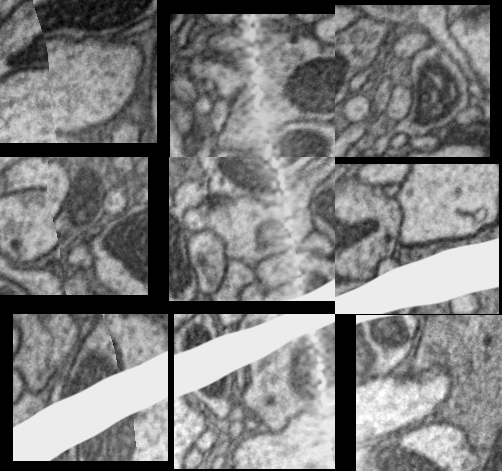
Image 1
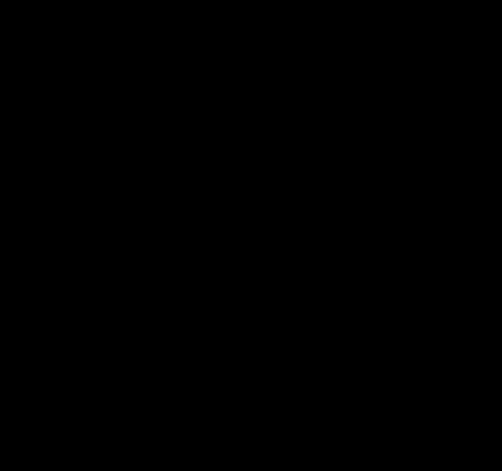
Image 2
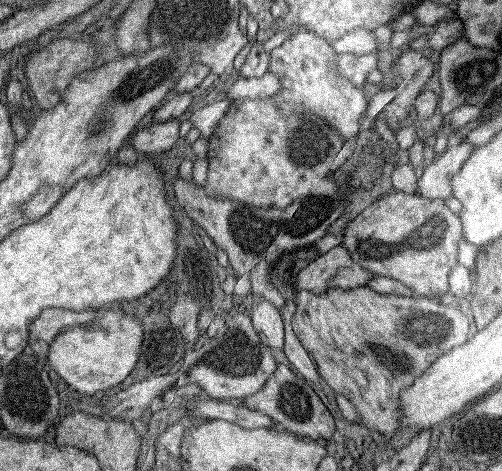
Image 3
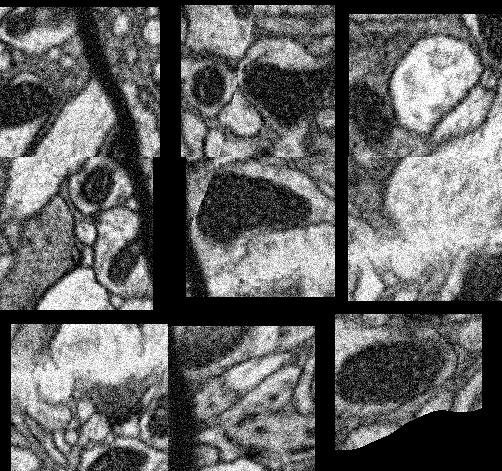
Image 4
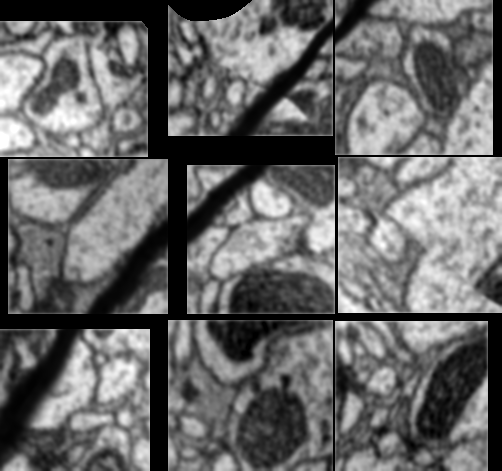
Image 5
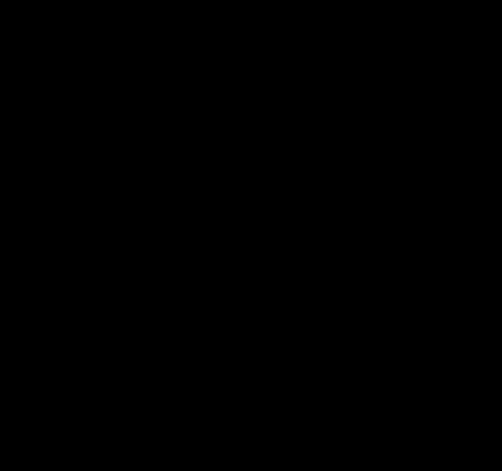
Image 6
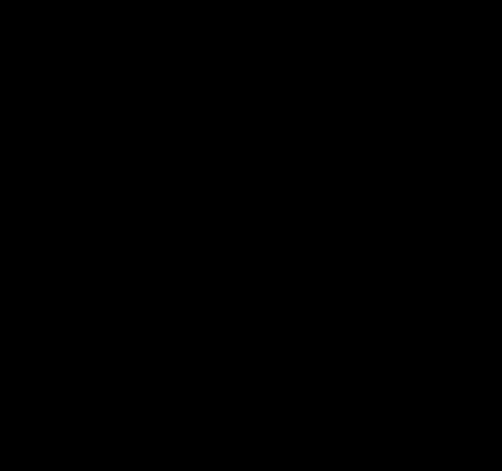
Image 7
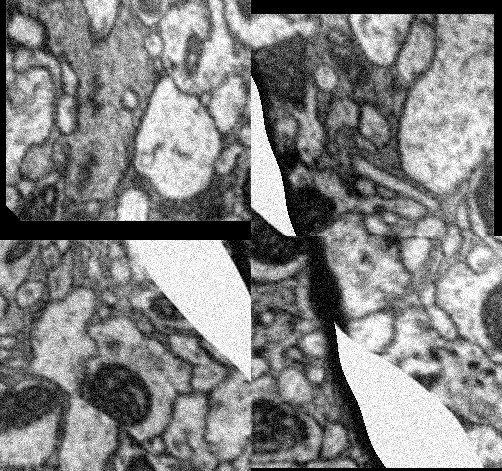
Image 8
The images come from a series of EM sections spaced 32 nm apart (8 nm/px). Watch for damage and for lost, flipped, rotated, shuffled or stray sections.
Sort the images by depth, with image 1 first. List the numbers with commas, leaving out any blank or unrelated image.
1, 8, 5, 4, 3

